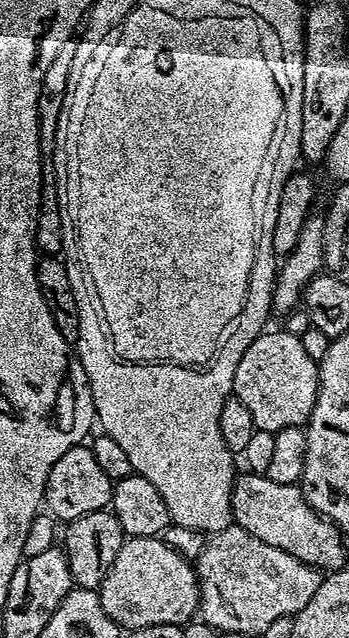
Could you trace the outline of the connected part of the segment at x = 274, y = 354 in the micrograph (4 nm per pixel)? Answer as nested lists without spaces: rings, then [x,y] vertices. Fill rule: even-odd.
[[[264,331],[241,355],[241,363],[237,363],[237,375],[233,375],[233,395],[253,415],[256,430],[274,435],[285,427],[294,425],[306,426],[311,418],[313,407],[319,395],[319,362],[309,359],[309,351],[305,351],[302,336],[296,333],[271,333]]]

